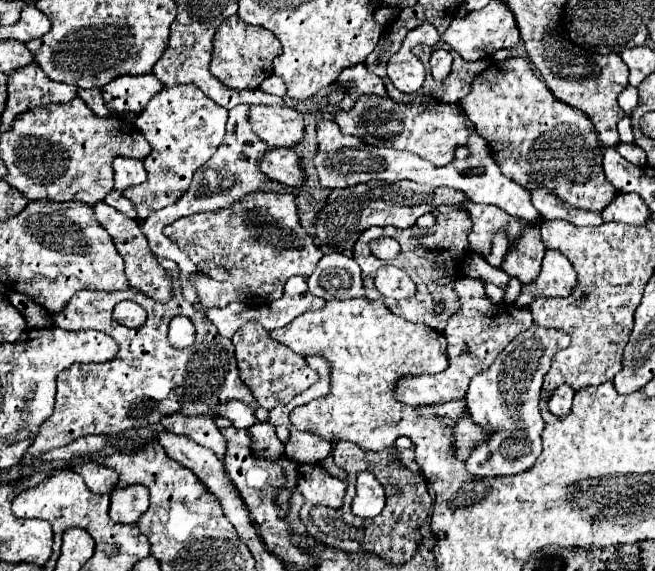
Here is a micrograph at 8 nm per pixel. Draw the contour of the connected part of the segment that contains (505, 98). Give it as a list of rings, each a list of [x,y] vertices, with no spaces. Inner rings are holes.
[[[506,58],[504,62],[490,64],[472,80],[472,90],[460,100],[460,106],[476,126],[478,134],[488,142],[488,148],[496,154],[496,158],[500,158],[498,166],[502,174],[516,180],[520,186],[548,186],[548,190],[552,190],[558,198],[564,198],[564,202],[592,212],[604,210],[618,194],[604,176],[602,148],[592,122],[584,112],[556,100],[526,58]]]

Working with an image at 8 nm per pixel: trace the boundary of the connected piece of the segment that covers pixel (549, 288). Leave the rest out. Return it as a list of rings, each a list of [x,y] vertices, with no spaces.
[[[548,250],[542,262],[538,282],[532,286],[522,286],[522,292],[514,304],[528,308],[536,296],[556,296],[556,298],[570,296],[574,286],[576,286],[576,270],[572,262],[564,254]]]

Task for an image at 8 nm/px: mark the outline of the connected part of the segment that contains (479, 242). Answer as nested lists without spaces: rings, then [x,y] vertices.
[[[466,200],[464,206],[472,218],[472,232],[468,236],[470,250],[482,252],[482,256],[490,254],[492,236],[496,234],[496,230],[508,230],[508,238],[510,242],[514,242],[524,226],[530,226],[530,222],[524,222],[522,218],[504,214],[504,210],[500,210],[498,206],[480,206],[472,200]]]

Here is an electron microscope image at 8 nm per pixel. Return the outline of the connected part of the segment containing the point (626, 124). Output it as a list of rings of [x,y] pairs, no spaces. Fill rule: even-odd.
[[[624,116],[620,122],[618,122],[618,134],[620,134],[620,142],[632,143],[632,126],[630,126],[630,118]]]

